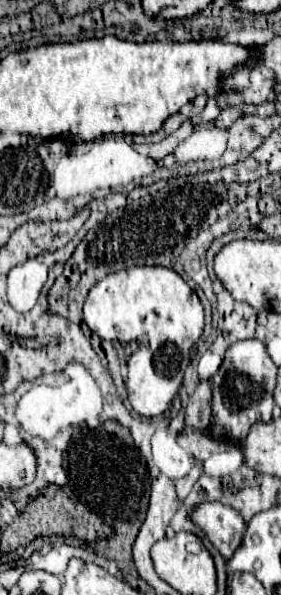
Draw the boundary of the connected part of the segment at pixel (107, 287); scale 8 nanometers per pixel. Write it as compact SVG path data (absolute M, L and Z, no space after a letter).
M131 266L97 282L89 290L83 314L91 332L103 340L139 342L139 350L127 362L129 374L125 386L129 402L143 418L165 414L181 388L191 348L204 329L204 309L197 294L171 268Z

